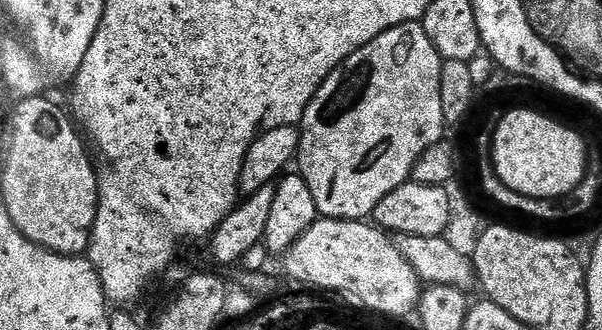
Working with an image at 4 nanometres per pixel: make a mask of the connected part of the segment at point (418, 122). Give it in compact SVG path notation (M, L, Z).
M420 22L400 23L398 27L387 29L387 33L375 37L375 41L369 43L363 50L354 53L346 63L335 68L323 81L323 85L307 105L305 116L300 121L300 142L297 145L295 156L296 170L303 177L303 181L307 183L307 189L311 191L311 197L314 198L315 209L320 218L368 220L380 202L393 189L398 189L411 179L413 166L415 161L419 161L421 154L427 149L431 149L431 145L442 142L444 135L441 134L447 130L447 124L443 117L443 101L439 97L442 62L441 54L435 49L435 45L431 45L431 37L427 37L425 28Z

